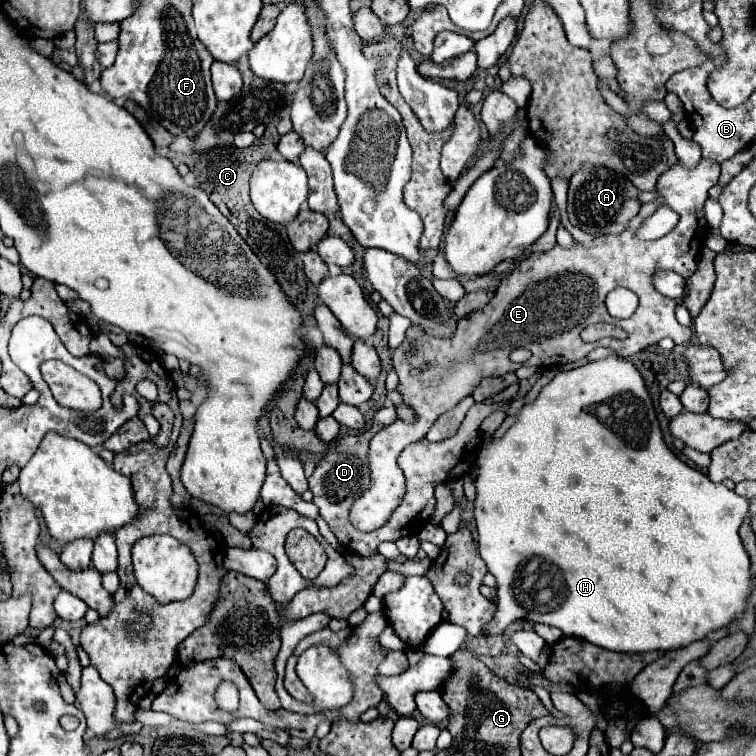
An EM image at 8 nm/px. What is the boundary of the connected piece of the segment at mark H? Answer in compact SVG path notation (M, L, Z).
M609 355L555 375L551 383L539 391L535 401L523 405L515 415L507 415L503 425L493 433L491 441L483 441L475 465L477 543L481 559L485 561L489 573L497 579L497 613L485 627L487 635L501 635L513 621L531 619L533 623L557 627L565 631L565 635L575 635L619 653L667 651L703 639L709 631L729 625L743 611L745 599L751 591L751 571L749 555L739 539L739 527L747 517L751 517L749 499L727 489L723 483L711 483L707 475L683 463L665 445L651 395L647 393L641 373L631 361L619 355Z

